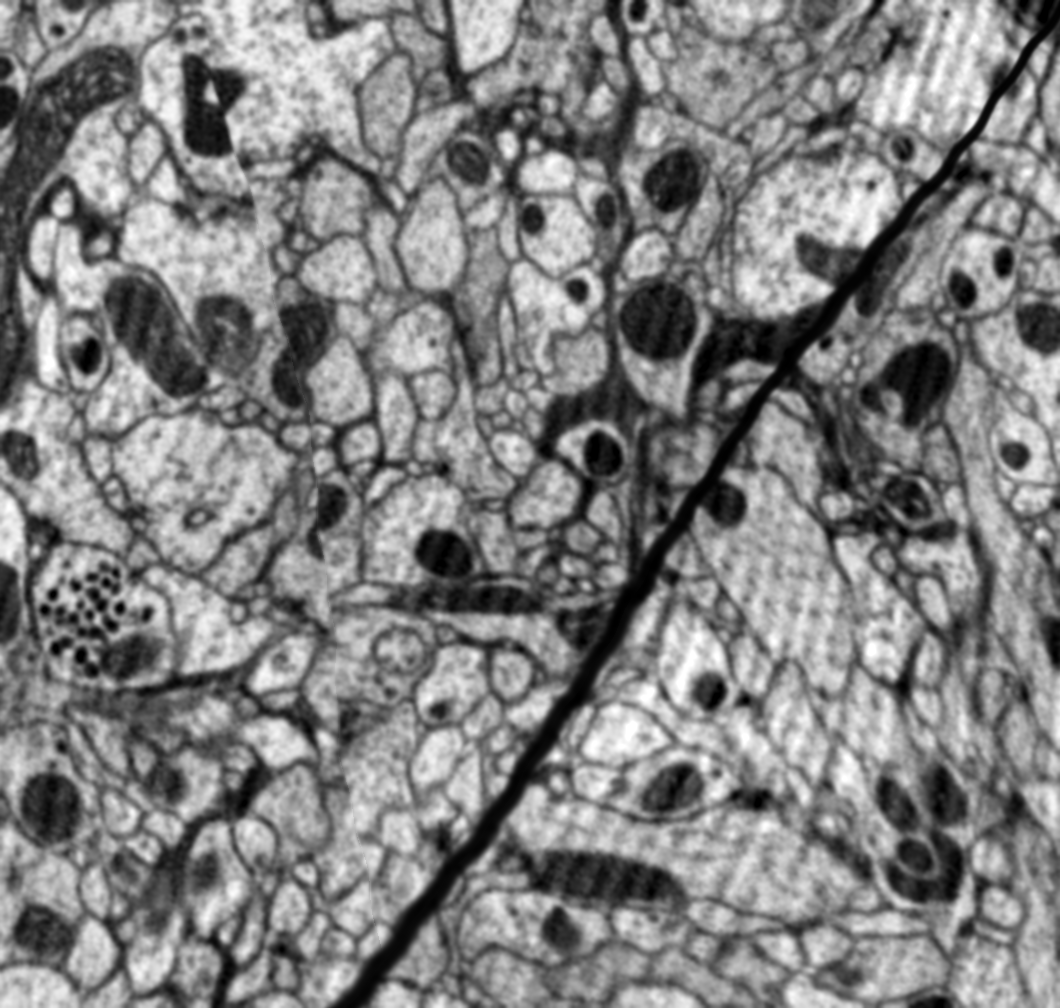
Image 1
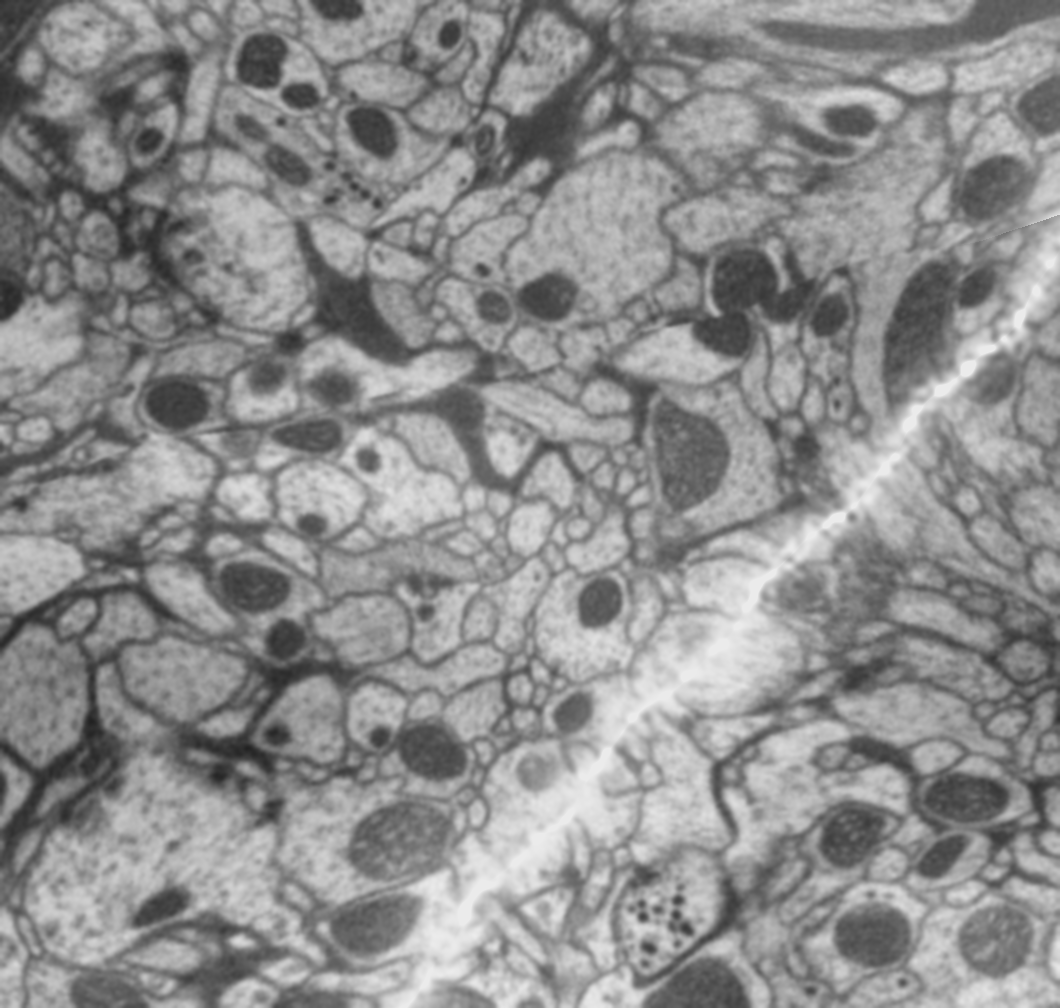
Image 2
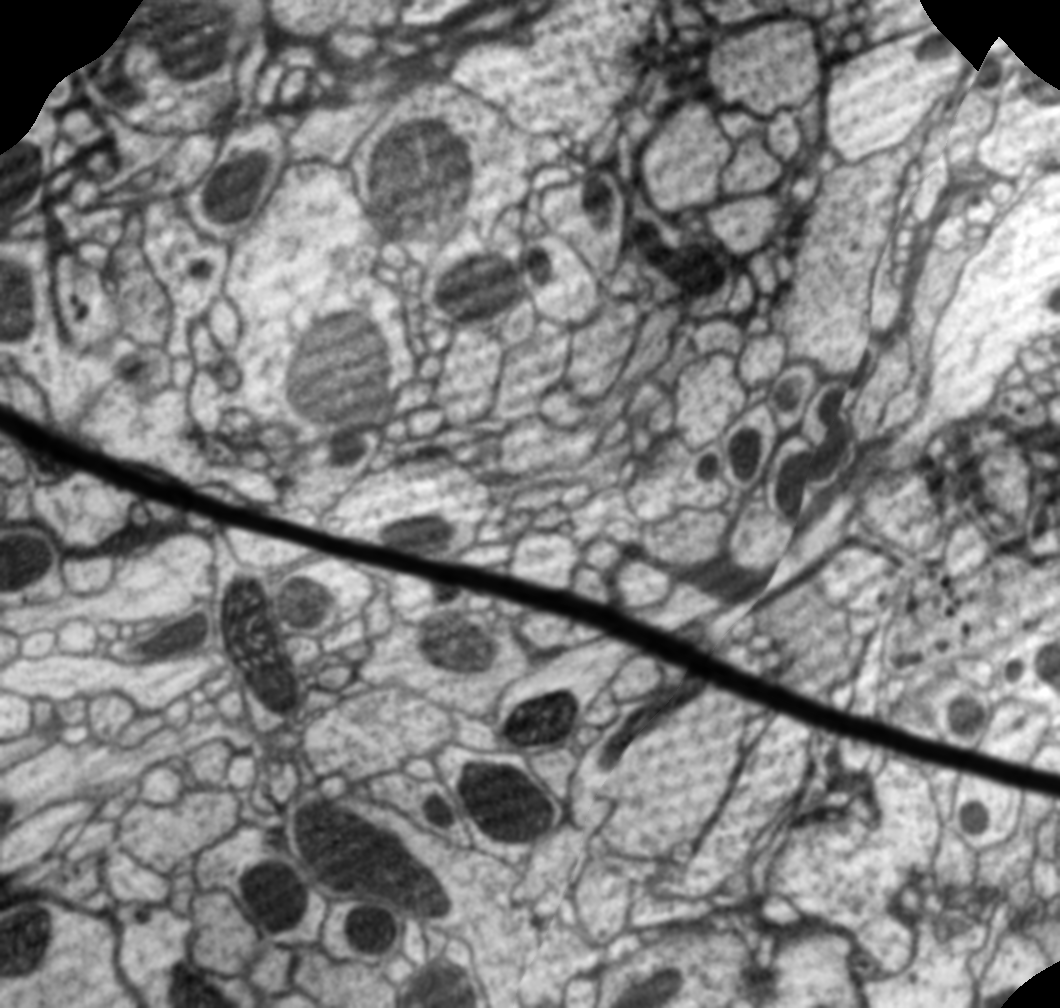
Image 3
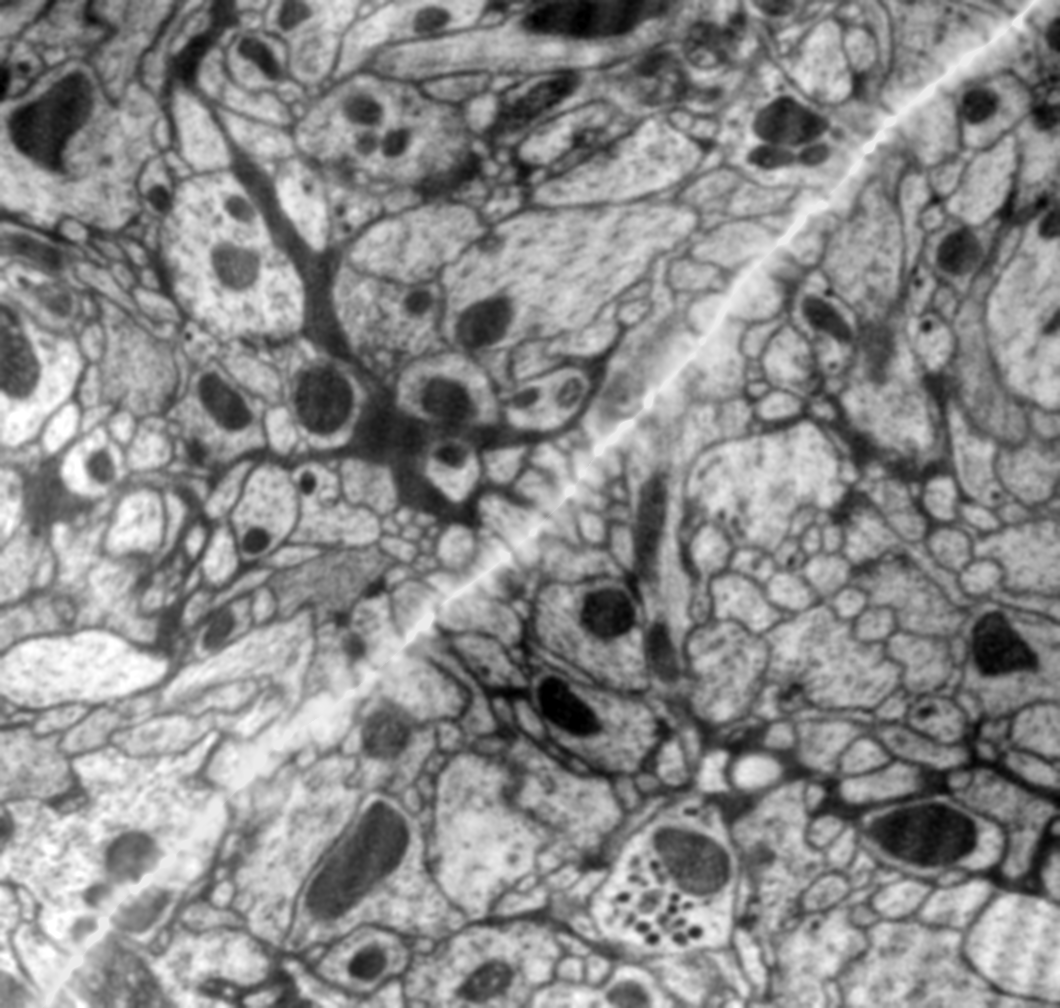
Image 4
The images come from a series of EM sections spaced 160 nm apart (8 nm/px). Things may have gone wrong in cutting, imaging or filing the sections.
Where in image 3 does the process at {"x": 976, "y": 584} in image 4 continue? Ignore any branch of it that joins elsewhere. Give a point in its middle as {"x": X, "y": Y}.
{"x": 160, "y": 785}

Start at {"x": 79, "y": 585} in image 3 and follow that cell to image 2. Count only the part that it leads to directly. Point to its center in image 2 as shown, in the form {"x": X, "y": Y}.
{"x": 933, "y": 757}

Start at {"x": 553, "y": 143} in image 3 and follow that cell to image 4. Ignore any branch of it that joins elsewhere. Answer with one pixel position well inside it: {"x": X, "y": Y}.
{"x": 305, "y": 817}

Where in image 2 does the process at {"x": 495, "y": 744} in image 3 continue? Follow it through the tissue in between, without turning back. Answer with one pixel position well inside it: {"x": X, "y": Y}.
{"x": 753, "y": 376}

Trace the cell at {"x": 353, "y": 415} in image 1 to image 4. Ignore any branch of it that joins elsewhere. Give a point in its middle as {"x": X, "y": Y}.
{"x": 421, "y": 687}

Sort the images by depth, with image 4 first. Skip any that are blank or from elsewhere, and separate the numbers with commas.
4, 1, 2, 3

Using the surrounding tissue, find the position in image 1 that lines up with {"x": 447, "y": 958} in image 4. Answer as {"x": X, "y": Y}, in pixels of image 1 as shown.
{"x": 61, "y": 429}

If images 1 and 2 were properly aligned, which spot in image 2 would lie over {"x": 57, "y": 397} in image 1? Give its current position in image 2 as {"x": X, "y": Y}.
{"x": 473, "y": 972}

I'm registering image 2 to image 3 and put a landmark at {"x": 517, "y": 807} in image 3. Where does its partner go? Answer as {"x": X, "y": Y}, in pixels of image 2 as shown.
{"x": 737, "y": 283}

